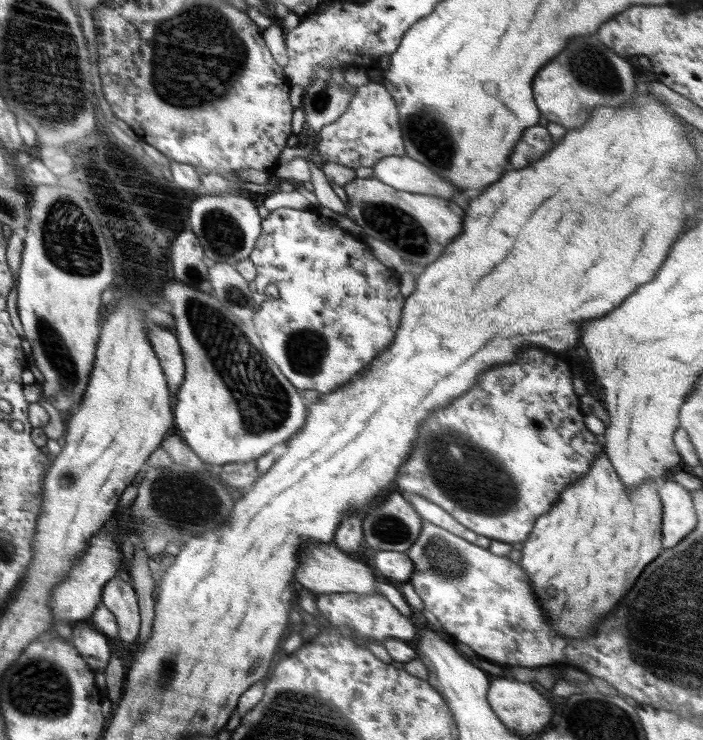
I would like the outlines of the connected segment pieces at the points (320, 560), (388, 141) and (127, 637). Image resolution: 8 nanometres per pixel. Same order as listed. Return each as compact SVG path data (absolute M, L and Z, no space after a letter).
M308 544L300 552L300 564L294 570L294 578L304 586L310 588L311 592L332 594L332 592L358 592L358 594L376 595L377 576L372 573L370 566L350 558L334 544Z
M368 81L368 84L356 88L342 116L321 128L319 134L320 142L315 144L314 150L323 160L353 169L370 168L387 156L405 155L394 97L388 92L386 85L376 82Z
M114 577L104 585L101 602L117 620L117 638L134 643L141 627L141 614L137 594L130 581Z

